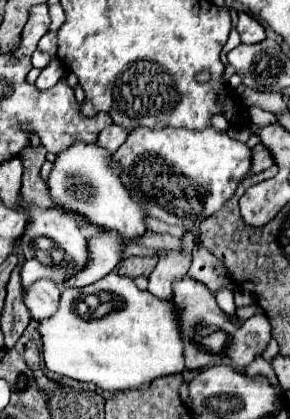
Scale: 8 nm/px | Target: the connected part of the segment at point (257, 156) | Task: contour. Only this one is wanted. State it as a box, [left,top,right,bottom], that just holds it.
[248,145,274,175]

